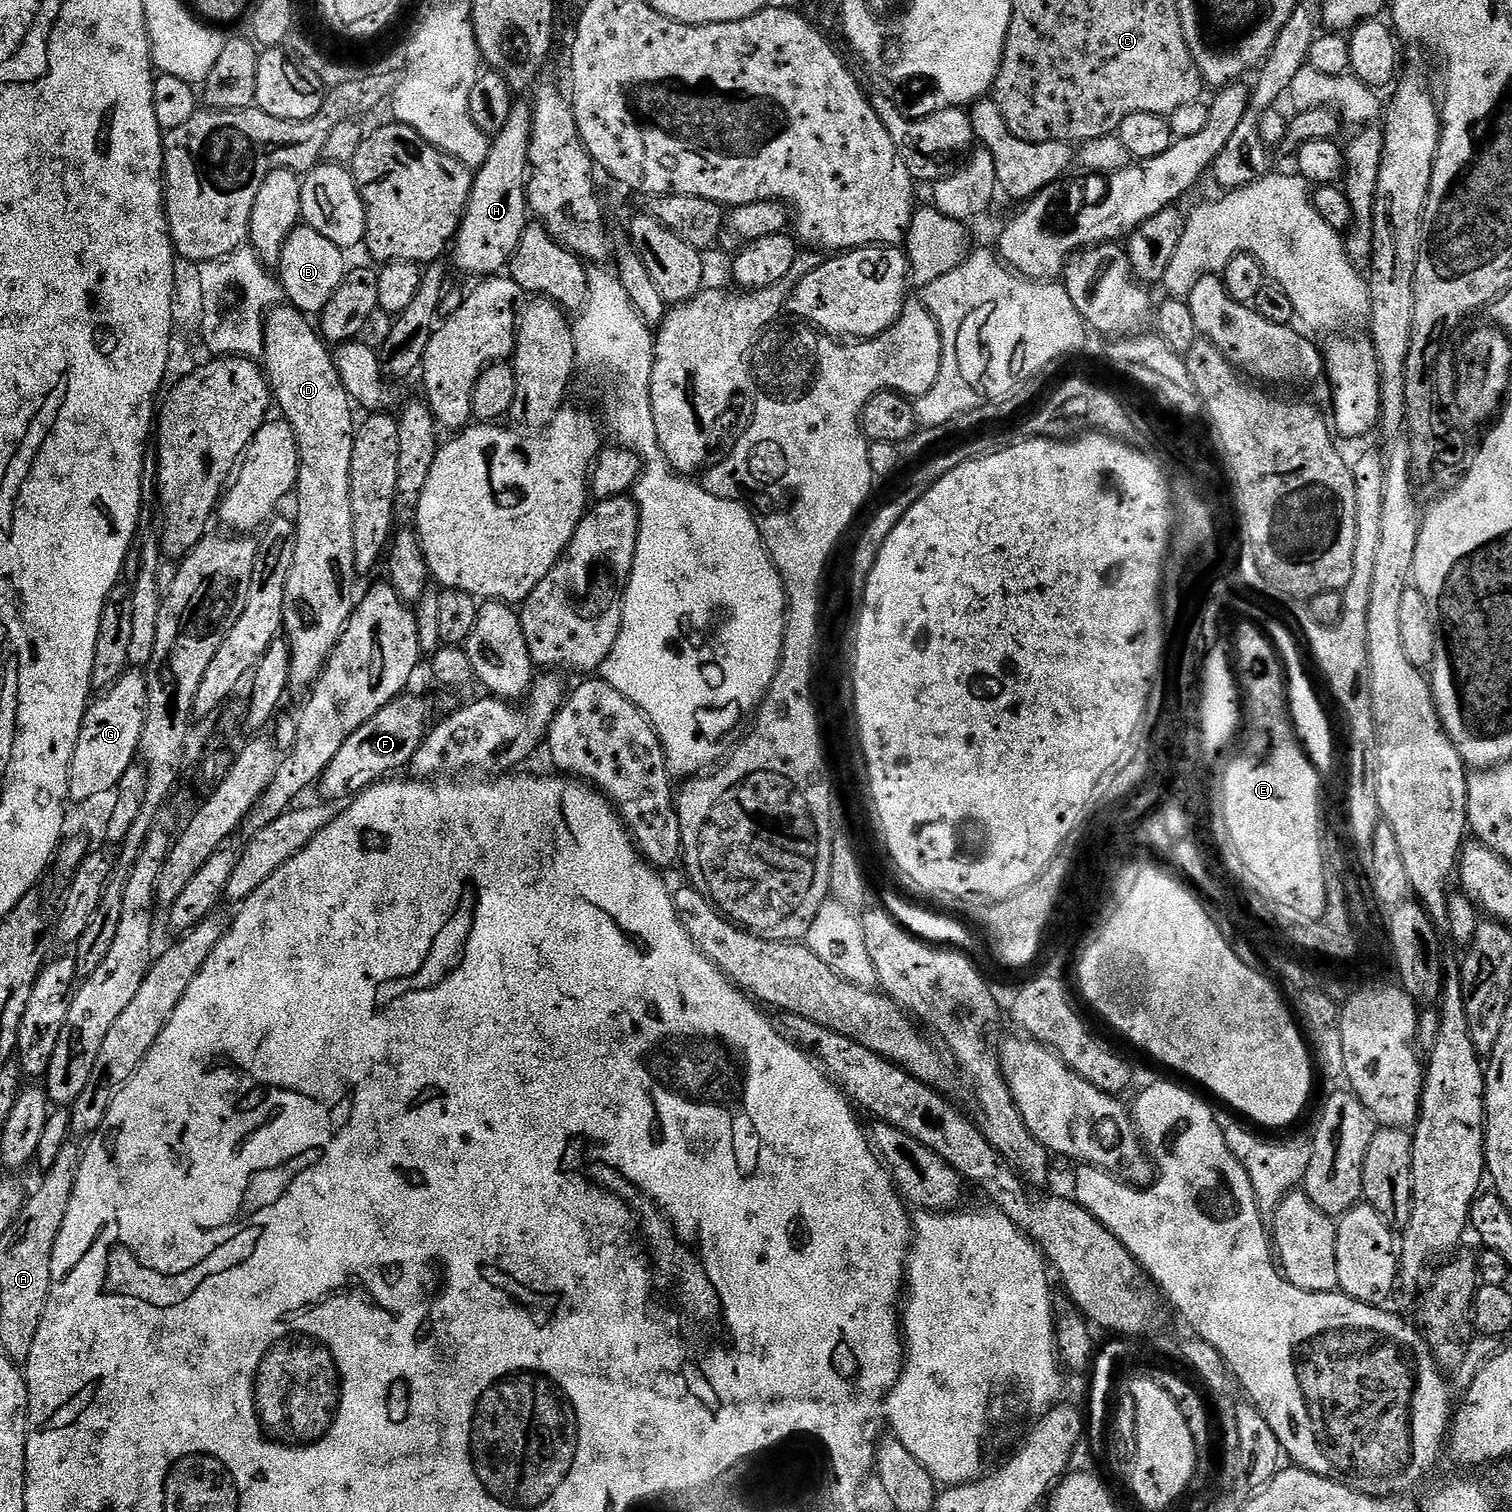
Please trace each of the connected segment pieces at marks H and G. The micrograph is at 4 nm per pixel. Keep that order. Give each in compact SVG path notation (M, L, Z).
M517 99L513 103L506 124L502 130L491 137L489 153L486 154L485 164L475 173L472 192L469 194L468 205L465 206L464 216L461 218L460 228L454 239L456 248L456 268L475 278L488 278L499 268L507 269L516 247L520 245L520 239L524 229L530 223L530 209L526 195L526 177L530 172L528 163L528 151L532 145L532 109L533 105L524 100Z
M140 670L125 672L118 682L103 689L89 703L68 767L69 801L77 802L115 789L127 768L137 759L147 705L148 677Z

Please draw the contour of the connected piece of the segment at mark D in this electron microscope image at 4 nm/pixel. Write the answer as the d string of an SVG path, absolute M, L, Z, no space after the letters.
M276 306L269 311L264 322L264 355L262 357L262 368L268 378L271 395L274 397L274 404L280 407L279 415L287 420L288 425L294 430L294 438L298 442L298 454L300 455L300 465L298 466L298 478L294 489L294 500L296 496L296 516L294 523L296 526L296 545L294 546L294 562L290 566L290 574L286 578L286 590L284 591L284 623L282 625L283 635L286 637L288 647L291 648L289 658L289 680L288 688L293 692L307 693L312 688L328 660L328 656L335 650L339 642L340 635L343 634L348 620L352 616L354 609L354 598L352 600L352 583L358 579L356 571L356 559L354 558L354 514L352 513L352 503L350 502L350 466L352 465L352 455L354 454L354 438L358 427L357 421L352 421L352 410L354 403L348 396L339 378L339 372L333 360L333 353L329 345L322 339L319 331L315 327L308 325L309 317L298 309L291 306Z

